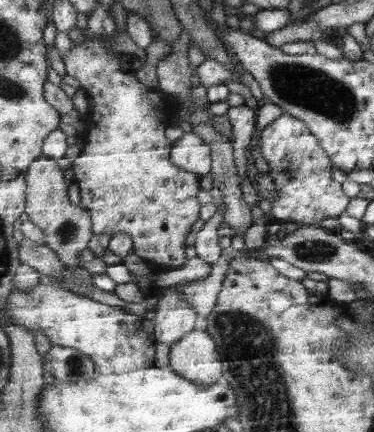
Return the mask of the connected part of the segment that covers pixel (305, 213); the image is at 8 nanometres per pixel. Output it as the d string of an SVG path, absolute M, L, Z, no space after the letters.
M282 113L262 130L259 141L261 155L278 190L278 197L271 203L272 209L268 215L272 221L317 226L323 219L337 220L348 209L352 199L345 194L342 183L333 181L334 163L307 123Z

